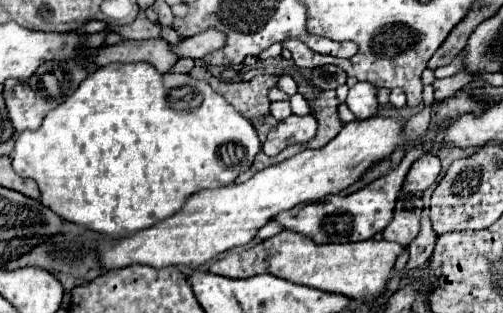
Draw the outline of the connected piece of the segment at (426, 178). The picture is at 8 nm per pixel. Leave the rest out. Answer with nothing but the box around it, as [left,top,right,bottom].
[403,154,441,192]

